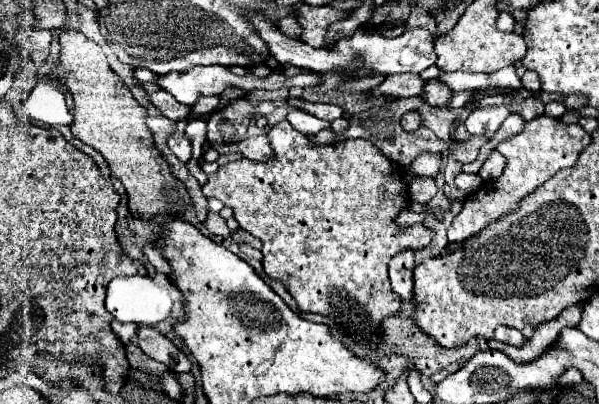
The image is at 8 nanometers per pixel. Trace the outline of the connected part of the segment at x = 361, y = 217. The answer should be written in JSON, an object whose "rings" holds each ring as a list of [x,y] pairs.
{"rings":[[[287,120],[271,126],[267,138],[273,148],[271,160],[253,162],[241,158],[229,162],[209,176],[203,194],[207,198],[219,198],[225,206],[233,208],[239,226],[263,240],[261,252],[265,272],[283,282],[301,312],[327,316],[345,336],[377,350],[375,340],[383,336],[383,320],[401,312],[401,298],[391,290],[387,280],[389,260],[403,250],[421,250],[429,246],[435,236],[425,224],[401,228],[395,222],[403,210],[409,210],[409,184],[403,176],[437,176],[443,168],[443,156],[437,152],[421,152],[409,166],[401,168],[367,140],[357,138],[317,144],[309,140],[307,134],[297,132]]]}

